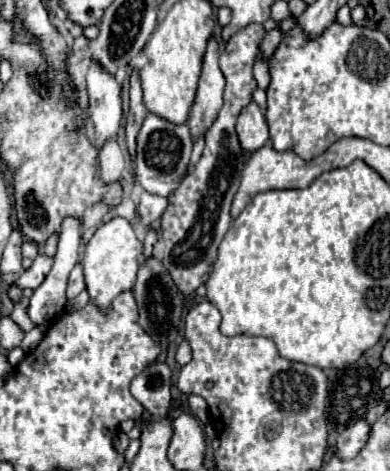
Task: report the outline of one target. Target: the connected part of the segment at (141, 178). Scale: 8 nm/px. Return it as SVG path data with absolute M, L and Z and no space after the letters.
M148 113L138 133L138 155L136 155L136 181L154 195L168 197L178 189L186 177L186 169L192 153L192 137L188 125L174 125L154 113Z

